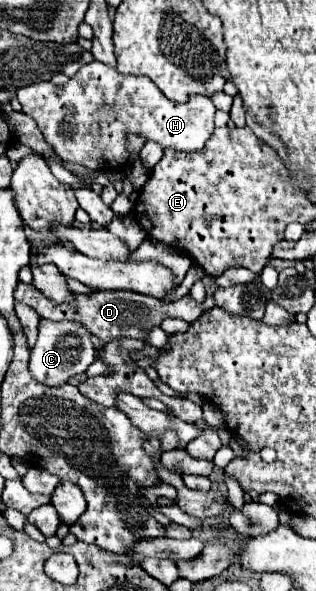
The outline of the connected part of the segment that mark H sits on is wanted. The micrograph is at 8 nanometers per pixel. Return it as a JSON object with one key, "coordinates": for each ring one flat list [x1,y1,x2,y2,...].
{"coordinates":[[89,62,85,64,73,78,69,78,67,84,55,86,53,82,37,82,29,84,17,90,17,100,23,106,23,112,31,116,39,130,43,132,47,144,59,154,61,160,83,164,91,170,125,170,129,166,129,150,127,150,127,138,131,134,141,136,145,140,153,140,163,146,163,150,173,148,179,152,199,152,203,150,205,142,213,134,213,118,215,118,215,104,209,96,191,96,187,102,177,104,165,98,149,78,133,76,133,74,121,74,115,68,103,64,103,62]]}

